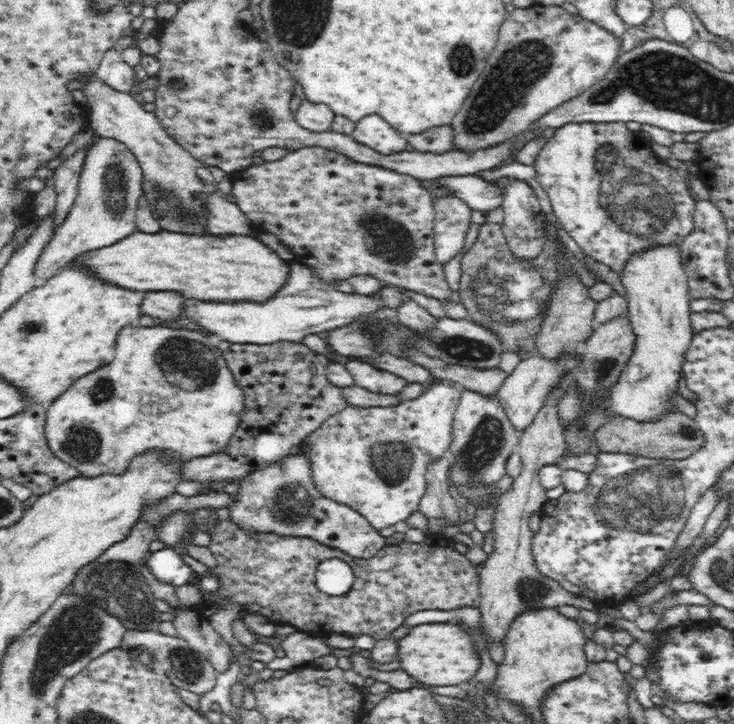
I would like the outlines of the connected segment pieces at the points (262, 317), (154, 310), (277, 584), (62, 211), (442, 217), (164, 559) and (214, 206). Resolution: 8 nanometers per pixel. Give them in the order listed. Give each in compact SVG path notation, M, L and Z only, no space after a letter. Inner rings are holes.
M297 262L290 263L290 274L286 285L268 301L252 302L200 302L186 308L186 316L192 318L201 328L209 332L209 338L227 340L234 344L272 344L278 342L298 342L308 334L324 334L336 328L356 323L362 316L372 314L380 308L398 308L409 298L399 288L392 285L380 288L376 297L338 292L324 279L314 275L314 271Z
M146 292L142 300L144 314L160 320L178 320L182 310L190 304L180 292Z
M207 516L205 520L211 536L208 548L217 560L217 567L209 569L209 576L218 579L219 588L215 592L205 590L203 598L218 605L220 598L227 598L239 604L246 613L266 616L269 622L287 623L305 634L314 636L339 633L350 637L368 635L376 641L390 636L400 628L404 618L421 610L450 610L455 608L479 608L480 591L478 567L474 566L464 554L456 551L453 542L442 534L428 534L421 543L402 541L400 545L386 545L369 559L354 558L328 547L314 539L280 536L270 532L256 532L242 529L231 518L221 520ZM328 558L345 560L354 571L352 588L342 596L330 596L320 591L315 583L316 568Z
M87 148L80 149L73 156L68 157L63 164L55 169L53 187L56 190L56 203L54 207L54 225L60 227L70 212L78 196L78 184L80 184L80 172L84 166Z
M449 194L436 198L433 209L435 257L443 266L466 245L467 232L471 228L472 208L458 196Z
M164 547L152 552L146 559L145 565L149 572L164 584L182 586L182 584L189 584L194 575L198 577L194 569L171 548Z
M219 190L214 192L207 201L208 225L207 232L215 236L246 236L255 237L252 222L244 215L238 205L232 204Z

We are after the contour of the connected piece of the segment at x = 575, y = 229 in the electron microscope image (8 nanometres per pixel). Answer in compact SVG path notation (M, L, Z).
M568 123L558 127L554 135L547 139L546 144L542 147L542 151L538 156L536 163L533 165L536 169L536 178L542 189L548 193L548 198L552 205L552 210L558 223L562 225L562 228L570 235L570 238L576 241L576 244L580 246L581 250L590 258L600 262L600 264L606 264L616 272L621 273L626 266L626 262L636 254L636 252L642 252L642 250L648 250L652 246L660 245L674 245L681 246L683 239L689 236L693 232L694 227L694 210L696 205L696 196L690 188L688 181L685 181L682 175L678 174L677 170L670 168L664 161L659 158L650 146L651 140L642 138L642 134L638 132L635 126L630 126L625 123Z

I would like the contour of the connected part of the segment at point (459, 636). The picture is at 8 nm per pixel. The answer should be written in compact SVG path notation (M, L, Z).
M451 622L413 626L410 633L399 640L397 656L402 670L428 686L464 687L481 667L474 640L461 625Z

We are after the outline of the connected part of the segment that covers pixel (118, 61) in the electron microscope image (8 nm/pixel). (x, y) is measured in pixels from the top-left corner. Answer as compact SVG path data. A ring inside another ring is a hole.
M110 49L101 58L98 67L98 78L112 88L128 93L137 81L134 69L115 50Z

